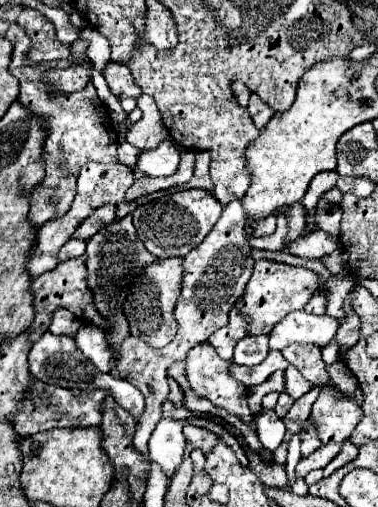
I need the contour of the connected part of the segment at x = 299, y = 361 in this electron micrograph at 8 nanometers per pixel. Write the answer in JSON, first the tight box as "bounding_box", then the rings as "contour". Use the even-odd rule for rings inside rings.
{"bounding_box":[282,344,330,386],"contour":[[[290,344],[282,350],[282,354],[312,384],[316,384],[316,386],[328,384],[330,378],[326,372],[326,364],[322,362],[322,356],[320,356],[320,346],[316,346],[316,344]]]}

